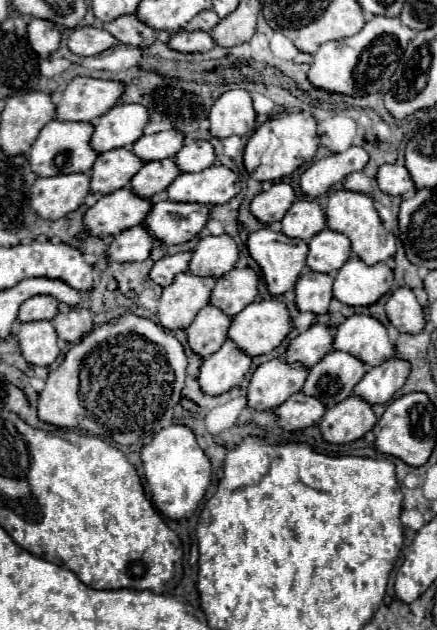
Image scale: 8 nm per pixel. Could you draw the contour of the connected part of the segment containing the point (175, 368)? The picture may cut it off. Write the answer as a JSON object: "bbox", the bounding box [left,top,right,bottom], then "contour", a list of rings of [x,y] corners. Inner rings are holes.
{"bbox":[38,314,188,444],"contour":[[[122,314],[120,318],[96,326],[78,344],[74,344],[62,364],[50,370],[44,390],[38,398],[38,418],[60,428],[84,428],[92,436],[112,440],[116,444],[134,444],[164,416],[168,406],[178,404],[186,380],[188,360],[178,338],[164,326],[136,314]]]}

